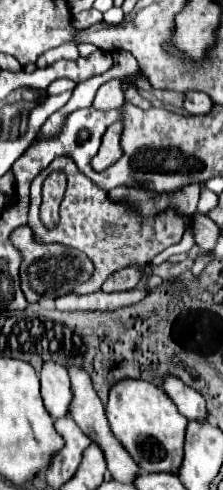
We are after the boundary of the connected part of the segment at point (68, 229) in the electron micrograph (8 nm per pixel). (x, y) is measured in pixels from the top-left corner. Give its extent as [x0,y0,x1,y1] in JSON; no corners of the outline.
[28,155,186,295]

